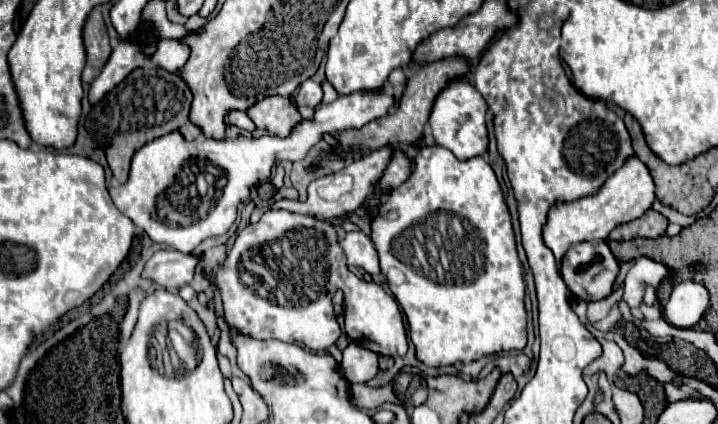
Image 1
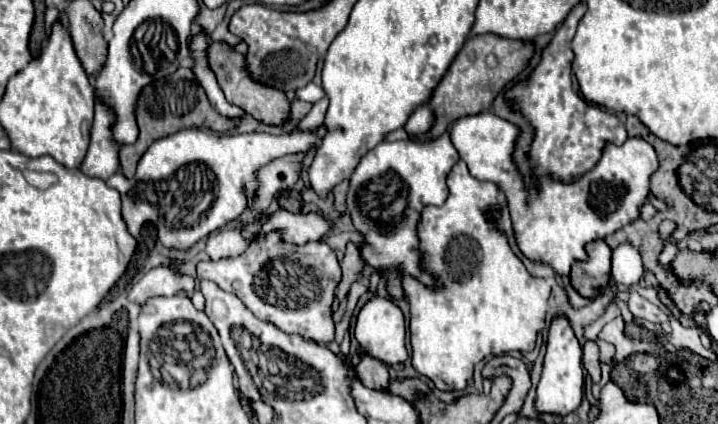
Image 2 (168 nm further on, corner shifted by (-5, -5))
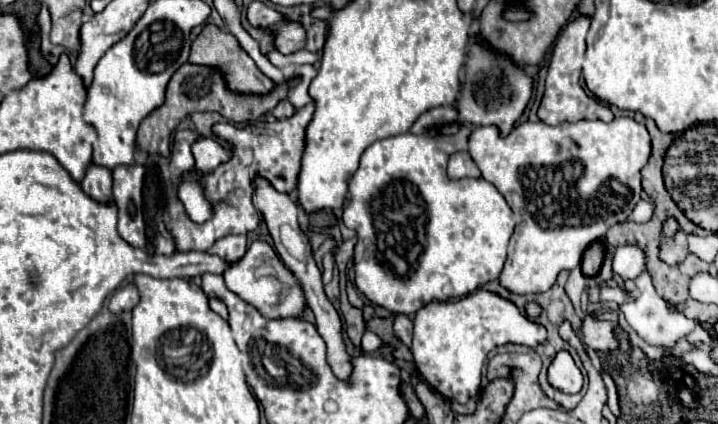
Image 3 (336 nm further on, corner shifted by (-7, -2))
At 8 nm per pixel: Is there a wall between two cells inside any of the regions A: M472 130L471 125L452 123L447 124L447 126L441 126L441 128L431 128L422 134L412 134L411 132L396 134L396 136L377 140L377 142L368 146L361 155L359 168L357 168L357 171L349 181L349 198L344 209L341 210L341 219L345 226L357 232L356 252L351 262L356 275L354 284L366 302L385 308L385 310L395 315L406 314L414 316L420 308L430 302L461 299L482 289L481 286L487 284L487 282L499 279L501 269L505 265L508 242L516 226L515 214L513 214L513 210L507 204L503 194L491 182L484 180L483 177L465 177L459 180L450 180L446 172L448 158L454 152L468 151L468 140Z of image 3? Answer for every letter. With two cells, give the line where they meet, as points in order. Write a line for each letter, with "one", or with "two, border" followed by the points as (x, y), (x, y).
A: one

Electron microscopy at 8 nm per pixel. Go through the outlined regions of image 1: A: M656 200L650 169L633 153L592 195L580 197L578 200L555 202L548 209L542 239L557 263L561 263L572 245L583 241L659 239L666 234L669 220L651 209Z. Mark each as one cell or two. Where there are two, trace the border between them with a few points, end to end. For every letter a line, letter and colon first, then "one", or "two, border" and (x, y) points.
A: two, border (650, 209), (646, 209), (634, 219), (620, 223), (607, 236), (607, 239)

